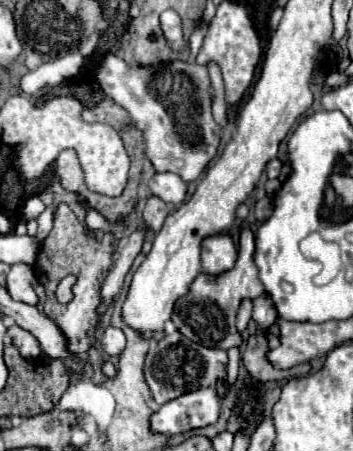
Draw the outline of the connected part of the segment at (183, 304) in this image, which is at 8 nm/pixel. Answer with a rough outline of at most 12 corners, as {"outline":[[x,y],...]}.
{"outline":[[243,228],[235,268],[201,272],[171,318],[209,348],[241,346],[239,302],[263,294],[255,232]]}

